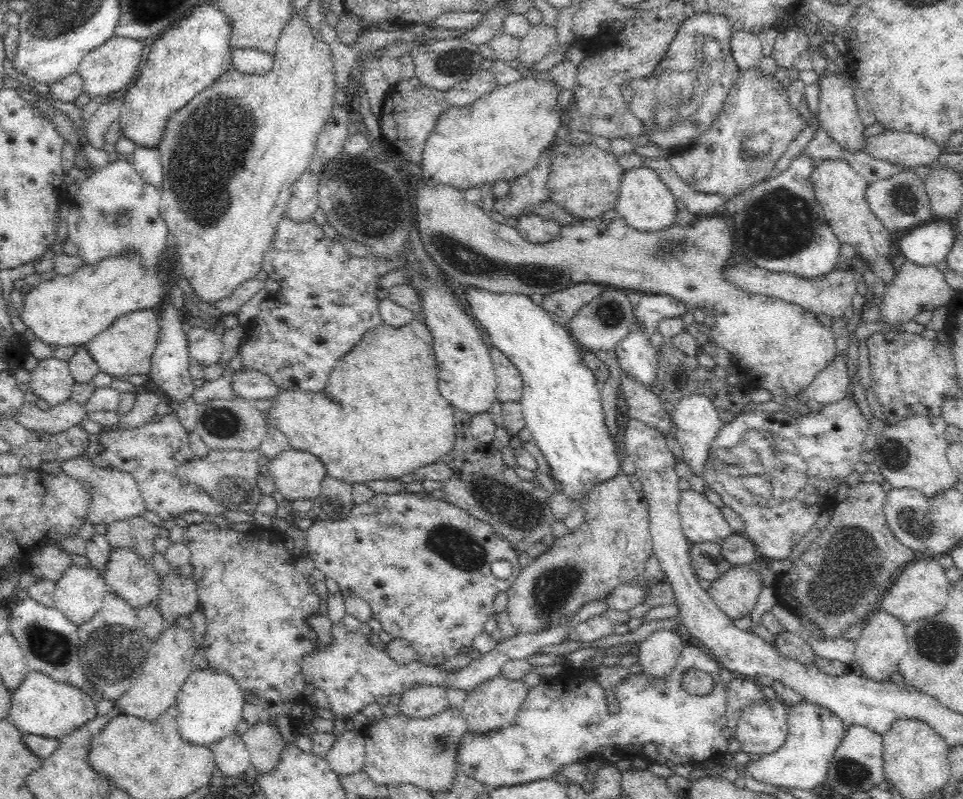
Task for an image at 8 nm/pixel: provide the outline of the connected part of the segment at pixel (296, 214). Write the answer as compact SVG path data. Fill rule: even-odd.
M304 171L292 186L292 195L287 202L285 216L294 222L306 222L319 207L319 184L321 176Z

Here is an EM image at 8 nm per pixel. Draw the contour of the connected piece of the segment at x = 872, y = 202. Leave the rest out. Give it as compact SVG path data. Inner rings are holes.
M902 170L891 178L878 180L869 184L866 191L869 209L880 219L884 228L892 234L904 228L916 227L922 223L930 223L937 216L932 214L931 204L925 190L925 180L911 170Z

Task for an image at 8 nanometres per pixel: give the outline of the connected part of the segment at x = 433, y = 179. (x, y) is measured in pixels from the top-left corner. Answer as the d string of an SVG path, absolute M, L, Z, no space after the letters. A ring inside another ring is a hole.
M521 78L517 82L510 84L509 86L497 87L494 91L487 92L483 94L479 100L476 100L472 105L468 107L450 107L436 122L435 129L432 130L430 136L427 138L426 144L422 149L422 160L421 160L421 173L422 180L426 185L432 187L437 185L447 185L453 188L466 191L471 187L480 188L486 183L496 183L498 181L509 181L516 179L517 177L528 174L529 170L532 170L538 163L539 158L543 154L543 151L551 145L552 139L555 137L558 127L562 125L562 110L558 102L558 93L562 89L556 87L554 81L544 81L544 80L526 80Z

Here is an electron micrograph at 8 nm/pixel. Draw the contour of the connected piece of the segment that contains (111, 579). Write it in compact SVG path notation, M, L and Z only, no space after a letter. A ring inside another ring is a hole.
M112 549L102 577L110 592L135 610L160 599L160 577L152 564L132 549Z

